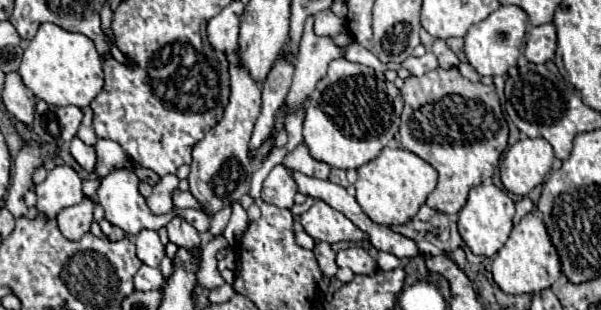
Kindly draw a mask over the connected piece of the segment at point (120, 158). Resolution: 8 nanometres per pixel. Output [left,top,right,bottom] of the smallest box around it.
[88,138,128,178]

